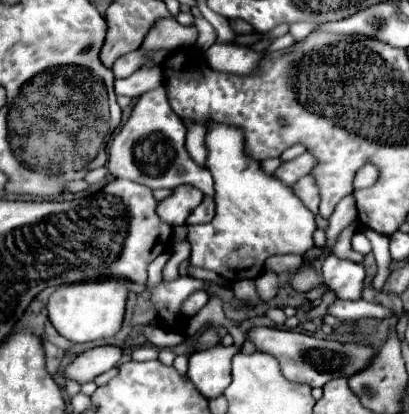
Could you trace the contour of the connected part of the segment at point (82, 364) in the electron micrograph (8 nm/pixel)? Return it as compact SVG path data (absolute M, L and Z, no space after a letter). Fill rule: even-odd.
M102 345L102 347L88 349L86 353L80 353L74 361L66 365L64 377L80 385L94 381L94 377L112 369L120 357L122 357L122 349L116 345Z

